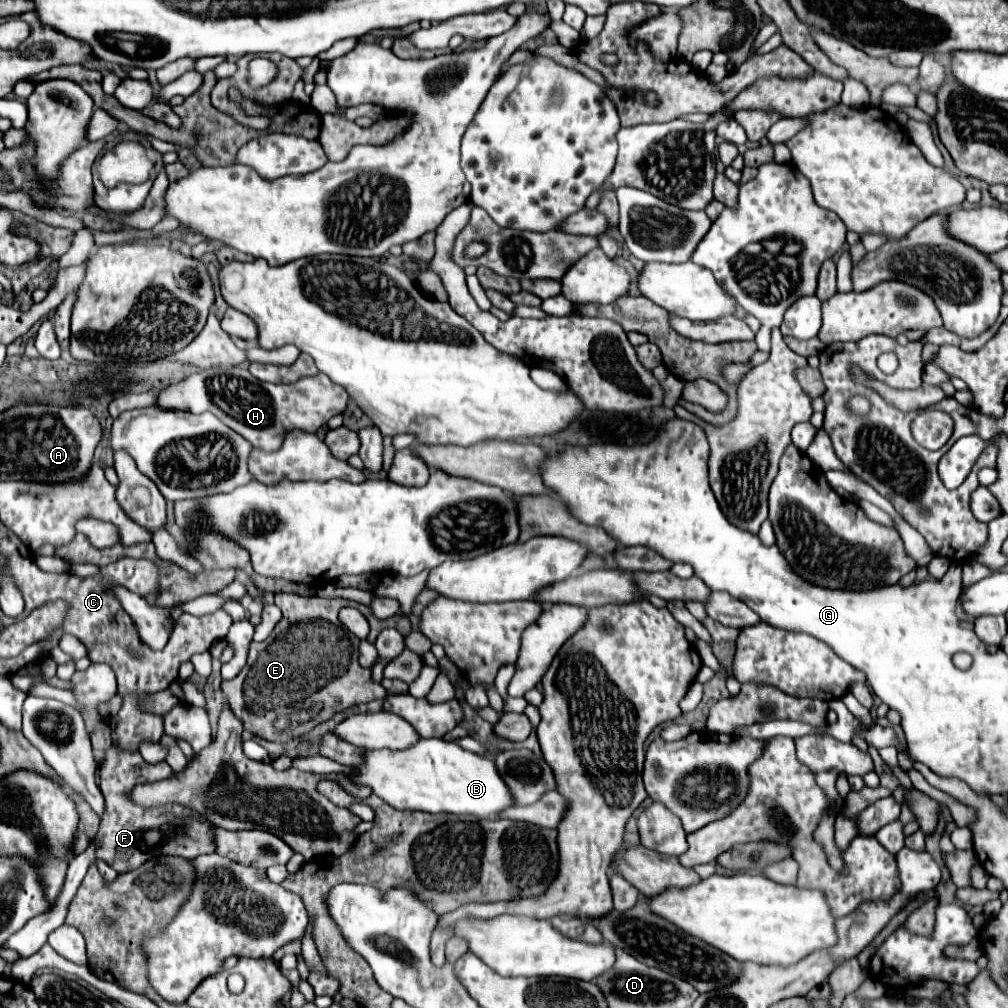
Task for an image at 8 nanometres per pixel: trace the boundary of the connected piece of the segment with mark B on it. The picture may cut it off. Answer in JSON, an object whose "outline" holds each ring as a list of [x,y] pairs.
{"outline":[[[420,739],[408,751],[366,751],[364,765],[356,769],[360,775],[352,779],[372,787],[376,795],[396,809],[496,819],[502,811],[516,805],[510,787],[492,759],[460,749],[456,743],[444,739]]]}

